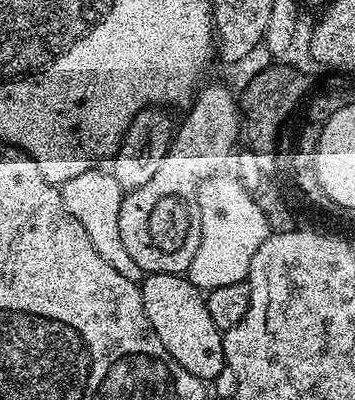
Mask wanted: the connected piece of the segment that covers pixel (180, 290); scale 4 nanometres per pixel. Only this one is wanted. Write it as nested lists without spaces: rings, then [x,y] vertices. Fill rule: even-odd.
[[[150,273],[139,282],[146,319],[154,327],[154,335],[162,339],[162,347],[174,355],[174,363],[186,367],[190,375],[205,383],[215,382],[224,364],[224,335],[210,319],[205,294],[187,276],[178,273]]]

